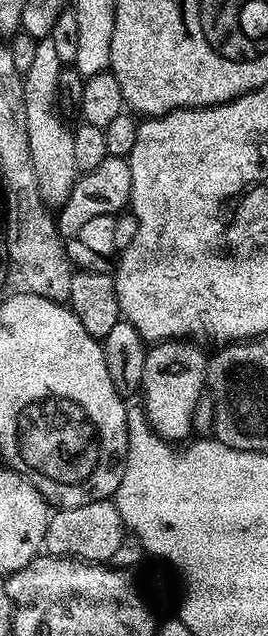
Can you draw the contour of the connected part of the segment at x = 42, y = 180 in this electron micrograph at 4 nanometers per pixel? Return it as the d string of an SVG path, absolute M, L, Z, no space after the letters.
M47 37L37 40L35 58L31 60L31 69L24 72L25 116L29 130L29 148L35 181L39 197L50 209L60 209L71 197L71 189L76 185L79 172L75 165L75 141L72 130L61 127L60 121L53 116L53 97L55 87L61 79L63 64L56 56L55 45Z

